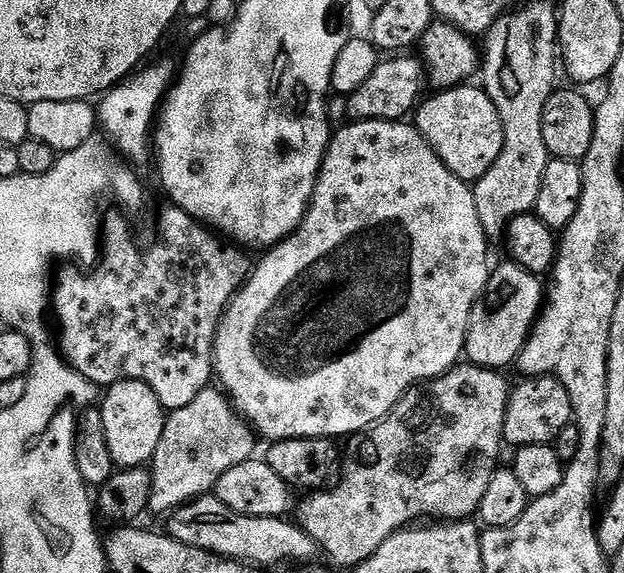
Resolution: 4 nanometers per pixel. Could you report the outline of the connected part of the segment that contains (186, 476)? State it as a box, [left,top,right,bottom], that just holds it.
[149,387,258,515]

